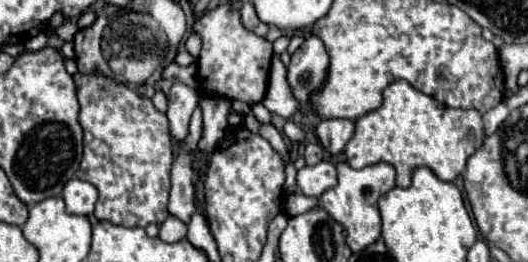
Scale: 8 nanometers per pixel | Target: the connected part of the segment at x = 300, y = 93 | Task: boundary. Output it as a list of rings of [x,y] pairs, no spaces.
[[[311,35],[305,43],[291,55],[289,63],[289,85],[295,99],[309,111],[309,95],[317,91],[327,75],[329,55],[319,37]]]

